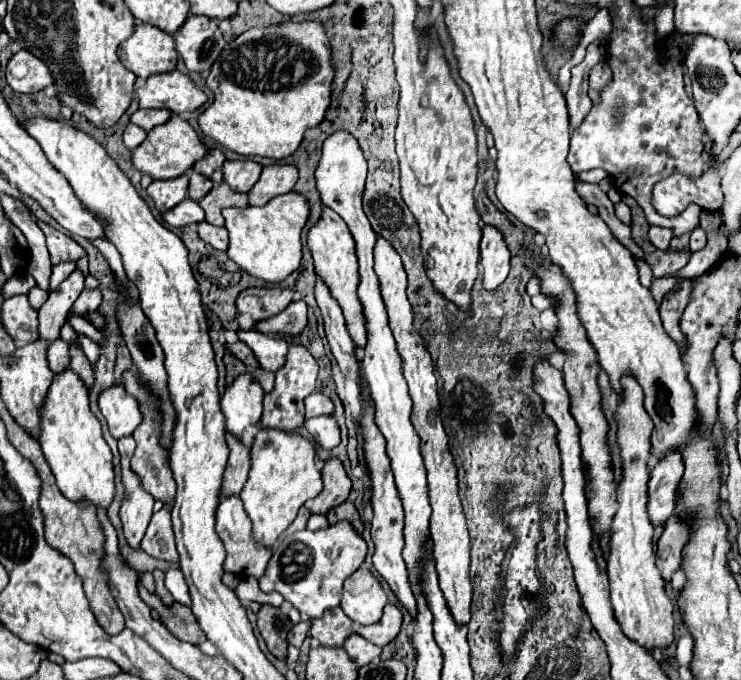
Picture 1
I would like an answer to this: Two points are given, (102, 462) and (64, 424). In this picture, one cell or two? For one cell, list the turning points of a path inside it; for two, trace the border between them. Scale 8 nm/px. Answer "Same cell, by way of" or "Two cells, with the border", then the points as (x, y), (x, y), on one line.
Same cell, by way of (79, 447)

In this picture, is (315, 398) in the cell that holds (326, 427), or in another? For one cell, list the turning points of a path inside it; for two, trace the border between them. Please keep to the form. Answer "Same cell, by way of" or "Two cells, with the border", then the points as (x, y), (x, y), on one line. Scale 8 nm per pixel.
Two cells, with the border (305, 419), (311, 419), (312, 417), (319, 417), (322, 415), (333, 415)

